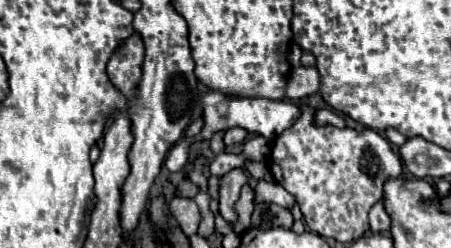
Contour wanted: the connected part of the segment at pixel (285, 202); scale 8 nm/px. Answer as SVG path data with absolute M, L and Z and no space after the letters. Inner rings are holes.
M258 181L256 185L256 201L264 203L276 203L284 209L290 209L294 205L294 197L276 181Z

